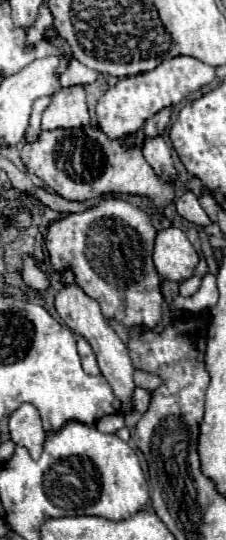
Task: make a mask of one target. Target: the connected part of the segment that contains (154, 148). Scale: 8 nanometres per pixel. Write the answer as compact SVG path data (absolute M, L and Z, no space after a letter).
M160 135L144 139L142 153L160 177L164 177L164 179L174 179L176 177L176 169L174 169L172 157L170 157L170 149Z

